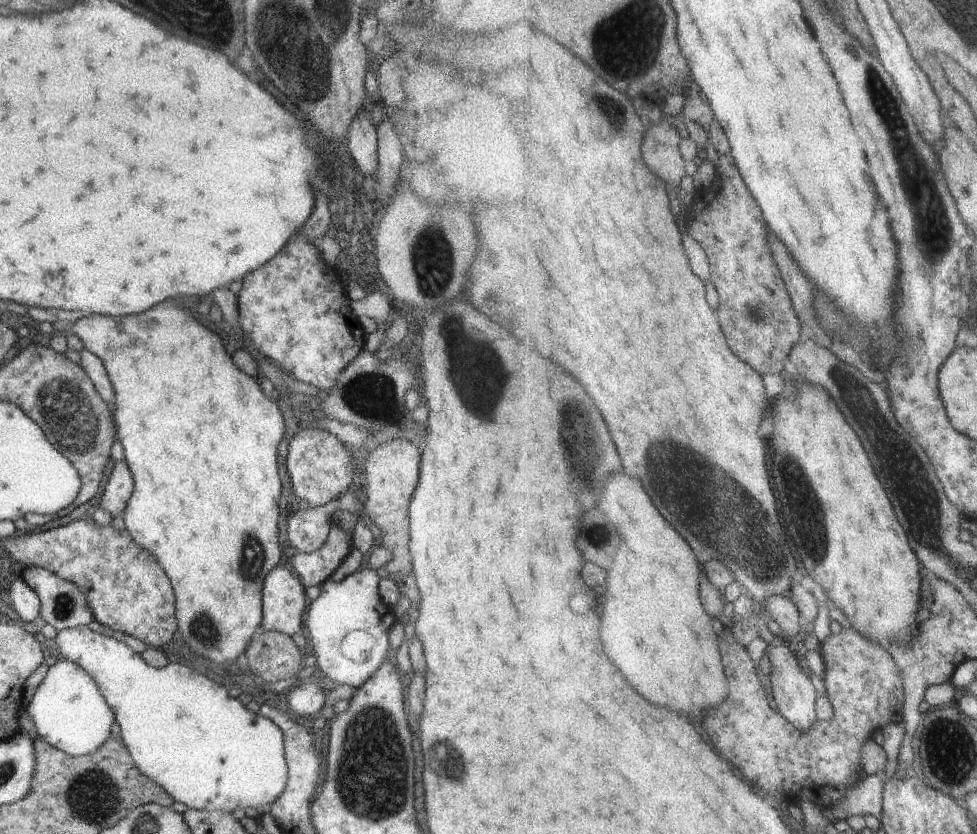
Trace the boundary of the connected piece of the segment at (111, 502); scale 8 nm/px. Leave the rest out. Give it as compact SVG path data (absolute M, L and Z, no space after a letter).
M125 461L116 462L108 485L100 500L100 507L112 518L123 515L134 489L134 482Z

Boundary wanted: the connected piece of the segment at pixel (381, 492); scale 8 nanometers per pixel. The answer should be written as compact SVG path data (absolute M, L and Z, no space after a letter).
M392 440L372 450L360 451L366 472L366 502L363 504L363 515L366 521L373 523L382 531L377 545L390 551L392 560L388 562L386 571L396 572L393 580L400 580L403 575L412 572L412 556L409 552L409 505L418 485L420 477L420 452L406 440Z

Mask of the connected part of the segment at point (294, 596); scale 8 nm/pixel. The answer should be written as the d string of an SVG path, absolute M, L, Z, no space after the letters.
M276 566L264 580L260 630L277 631L290 637L305 632L309 607L305 590L292 570Z

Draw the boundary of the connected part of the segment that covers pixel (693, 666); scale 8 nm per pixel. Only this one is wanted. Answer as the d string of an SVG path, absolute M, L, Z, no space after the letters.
M620 472L620 476L614 476L608 486L606 486L606 492L602 494L602 498L598 500L598 508L620 528L620 532L624 534L624 544L619 547L618 554L616 554L616 560L612 564L612 568L608 570L608 582L606 582L606 602L604 602L604 646L608 648L608 656L612 656L612 660L616 660L616 666L628 676L628 680L632 680L632 686L650 702L656 702L656 704L668 704L670 708L678 710L678 712L684 712L684 714L690 714L690 716L700 716L702 718L702 712L704 708L708 706L716 706L720 704L726 696L728 696L728 678L726 678L726 672L724 672L724 664L722 664L722 654L720 654L720 648L718 648L719 634L714 630L712 626L711 614L706 612L702 600L700 600L700 562L694 554L694 550L690 548L690 544L680 536L680 532L662 516L662 512L656 508L656 504L652 502L652 496L646 492L644 484L640 478L634 478L634 476L628 476L624 472Z

